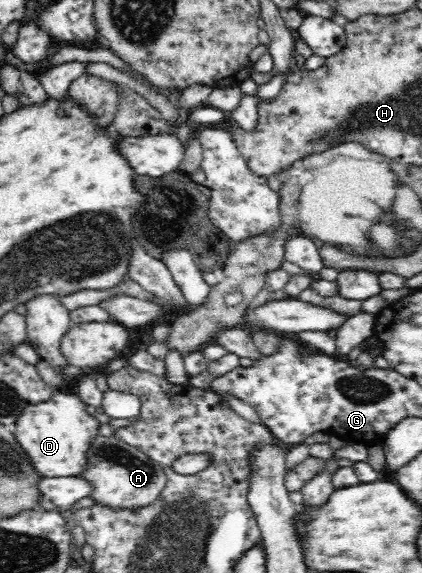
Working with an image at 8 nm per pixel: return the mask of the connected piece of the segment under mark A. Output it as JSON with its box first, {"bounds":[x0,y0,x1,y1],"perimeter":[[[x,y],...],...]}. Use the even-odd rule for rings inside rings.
{"bounds":[75,434,168,513],"perimeter":[[[100,434],[91,437],[88,449],[86,449],[86,465],[75,476],[90,484],[91,490],[87,497],[92,499],[95,505],[106,509],[124,509],[127,513],[144,509],[144,507],[148,507],[153,501],[156,501],[168,481],[164,466],[160,466],[154,459],[150,459],[148,455],[142,453],[139,449],[116,439],[113,435],[104,436]]]}

